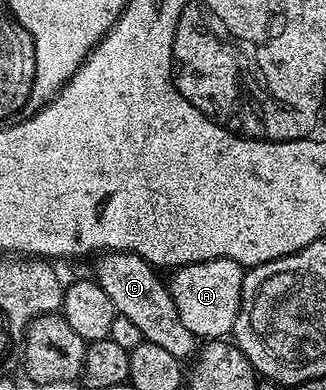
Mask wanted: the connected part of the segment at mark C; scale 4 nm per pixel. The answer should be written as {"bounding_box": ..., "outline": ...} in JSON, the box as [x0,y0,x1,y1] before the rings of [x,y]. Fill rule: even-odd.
{"bounding_box":[93,251,196,361],"outline":[[[109,251],[100,254],[95,261],[93,278],[101,285],[101,289],[105,289],[109,301],[113,301],[116,315],[129,317],[129,321],[141,329],[146,342],[166,349],[180,361],[190,360],[196,354],[195,335],[189,333],[189,328],[181,321],[181,313],[177,313],[171,288],[164,280],[163,283],[159,280],[160,272],[156,268],[145,262],[140,255],[128,251]]]}

